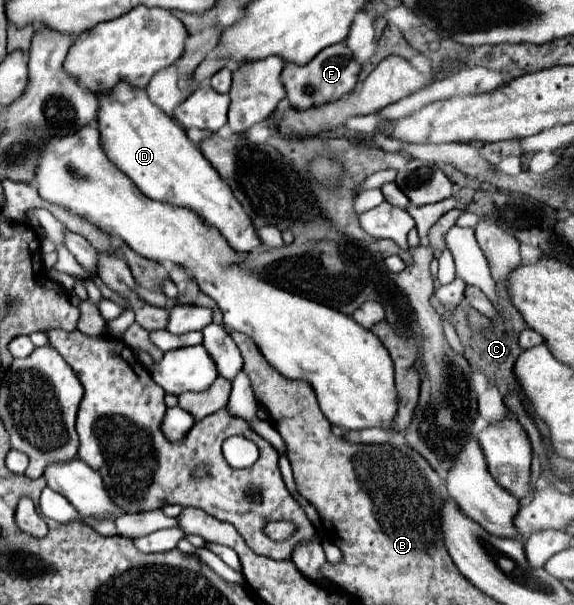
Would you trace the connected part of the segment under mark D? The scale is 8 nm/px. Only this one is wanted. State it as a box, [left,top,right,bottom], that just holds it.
[97,83,261,253]

